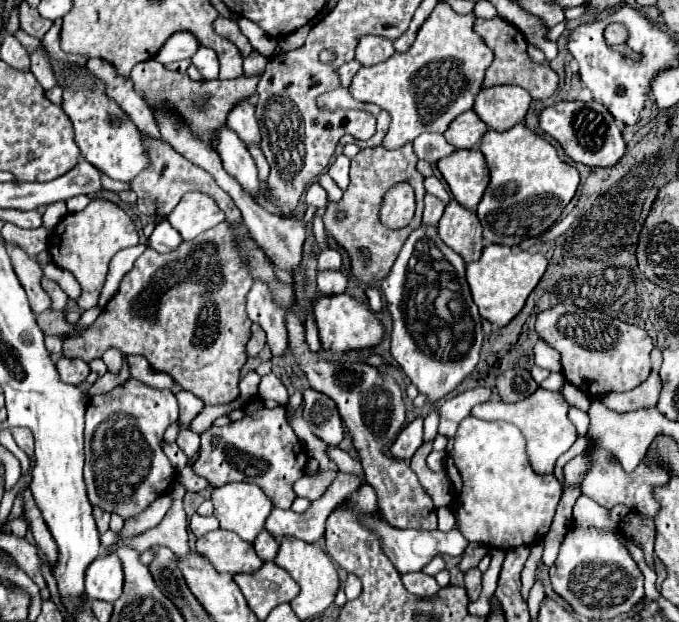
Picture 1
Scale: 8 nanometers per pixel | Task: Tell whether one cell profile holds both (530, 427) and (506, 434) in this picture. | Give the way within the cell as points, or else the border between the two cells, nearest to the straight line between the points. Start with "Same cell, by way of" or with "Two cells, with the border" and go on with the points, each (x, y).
Two cells, with the border (470, 416), (488, 422), (506, 421), (516, 425), (524, 435), (527, 459), (531, 467), (540, 474), (553, 474)

